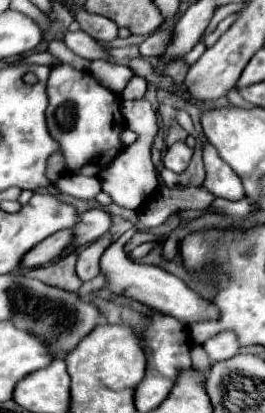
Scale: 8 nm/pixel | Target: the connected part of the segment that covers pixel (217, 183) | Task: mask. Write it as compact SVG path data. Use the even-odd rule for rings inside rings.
M212 144L204 146L204 166L206 166L206 180L204 188L212 192L214 196L226 198L226 200L242 200L244 188L238 174L222 162L216 148Z

